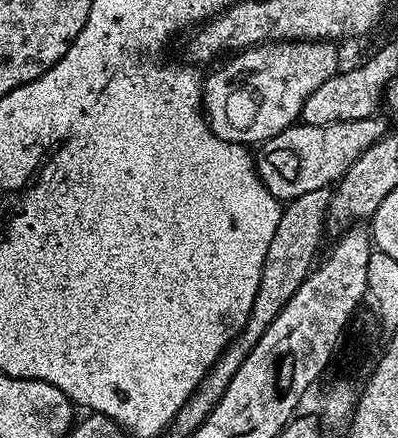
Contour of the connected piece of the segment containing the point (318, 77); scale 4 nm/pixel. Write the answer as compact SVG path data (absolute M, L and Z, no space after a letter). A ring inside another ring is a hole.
M295 39L262 43L259 47L246 47L234 54L230 63L222 65L218 71L206 74L203 79L203 110L209 120L209 128L223 141L260 145L275 137L283 129L294 126L301 118L303 101L323 85L323 81L337 74L337 51L332 42L319 39Z

